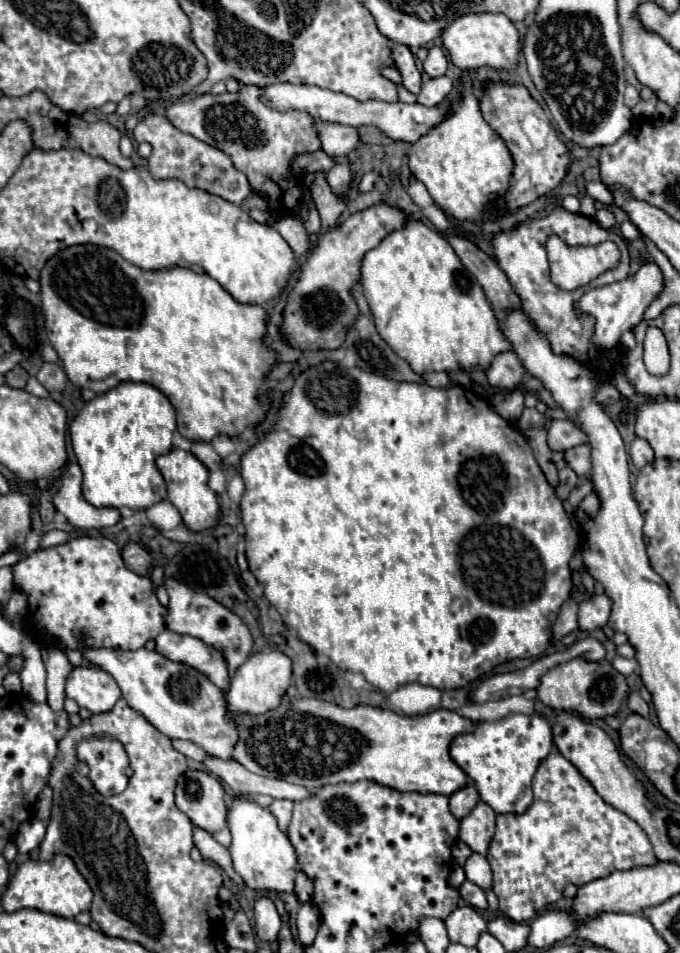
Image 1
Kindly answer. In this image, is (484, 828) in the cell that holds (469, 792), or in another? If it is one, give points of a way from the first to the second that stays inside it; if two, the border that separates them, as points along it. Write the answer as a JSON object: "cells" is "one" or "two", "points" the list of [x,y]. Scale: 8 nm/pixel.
{"cells":"two","points":[[459,821],[462,818],[464,818],[465,815],[468,815],[474,809],[474,806],[476,806],[476,804],[478,804],[479,801],[481,801]]}

